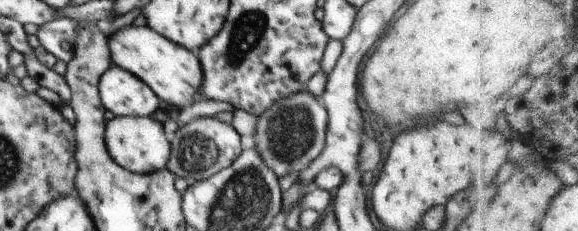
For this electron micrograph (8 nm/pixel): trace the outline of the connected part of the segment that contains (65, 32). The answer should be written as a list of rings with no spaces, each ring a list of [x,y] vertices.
[[[71,18],[53,19],[40,25],[36,35],[47,52],[58,61],[68,63],[74,55],[77,24],[78,22]]]

